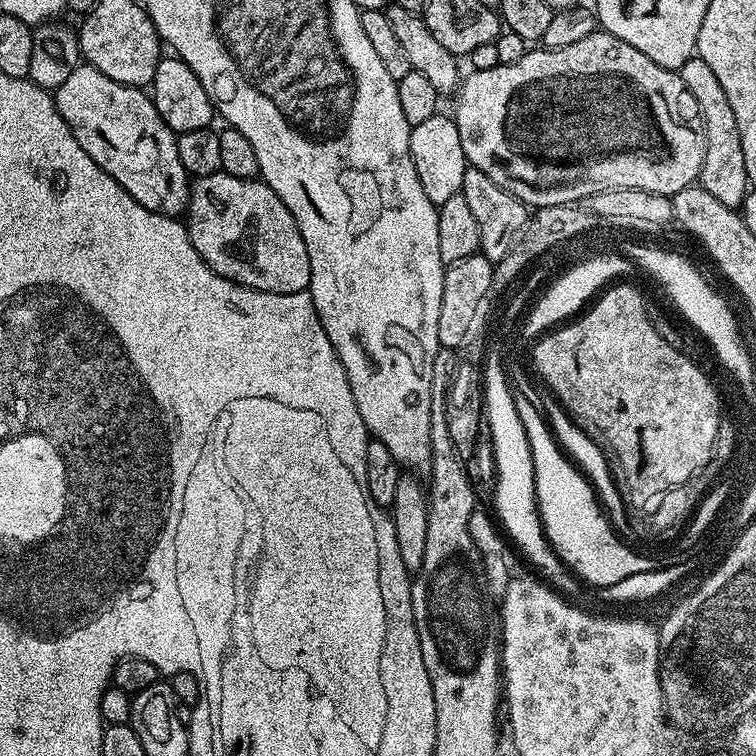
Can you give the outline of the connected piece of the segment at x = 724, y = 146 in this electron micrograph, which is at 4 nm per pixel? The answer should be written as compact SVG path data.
M691 56L678 71L686 90L694 94L694 102L698 102L700 117L704 123L706 154L702 158L698 184L724 206L739 209L750 191L750 185L746 174L746 162L742 158L742 138L738 134L738 121L734 118L730 98L726 98L726 90L722 90L714 70L710 70L710 66L706 66L706 62L702 62L700 56Z

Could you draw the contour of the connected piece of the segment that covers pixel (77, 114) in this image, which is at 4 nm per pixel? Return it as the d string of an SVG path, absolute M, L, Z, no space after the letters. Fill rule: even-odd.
M81 62L66 77L66 82L55 88L54 99L58 114L62 114L74 138L78 138L78 146L82 146L82 150L86 150L86 154L90 154L90 158L94 158L94 162L98 162L98 166L117 180L139 204L146 206L146 210L176 218L187 209L190 177L182 166L182 158L178 158L177 133L160 117L147 91L116 82L101 70Z

